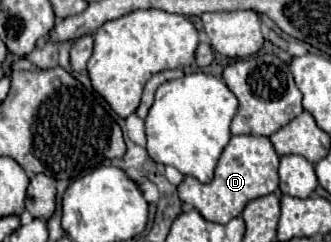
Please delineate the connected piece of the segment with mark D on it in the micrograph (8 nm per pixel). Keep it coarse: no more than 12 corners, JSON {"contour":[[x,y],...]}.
{"contour":[[232,136],[214,180],[186,176],[180,200],[226,224],[278,188],[266,136]]}

